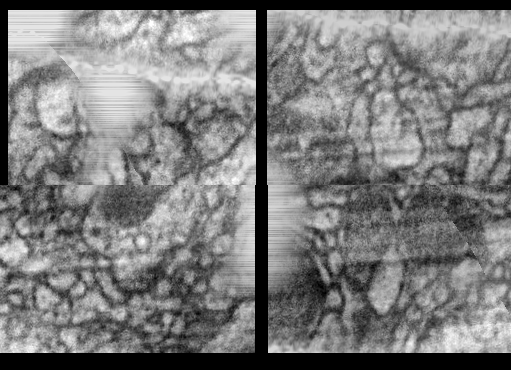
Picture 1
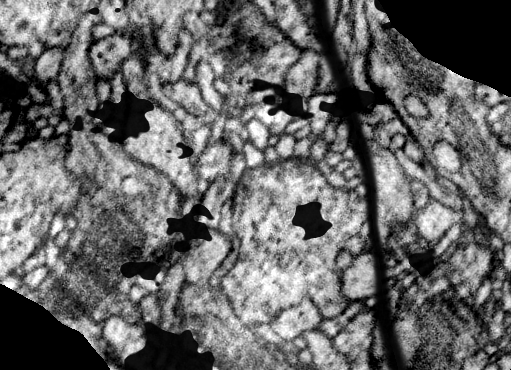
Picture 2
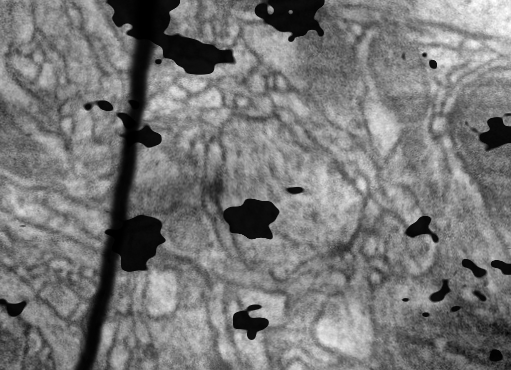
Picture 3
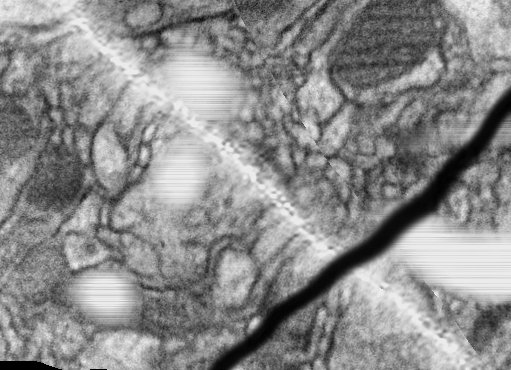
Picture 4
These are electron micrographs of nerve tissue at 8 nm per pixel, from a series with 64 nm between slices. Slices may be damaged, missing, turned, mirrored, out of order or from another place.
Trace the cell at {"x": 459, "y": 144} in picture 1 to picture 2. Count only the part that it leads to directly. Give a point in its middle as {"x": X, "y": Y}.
{"x": 209, "y": 252}

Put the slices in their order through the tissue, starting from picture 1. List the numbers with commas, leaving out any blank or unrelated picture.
1, 3, 4, 2

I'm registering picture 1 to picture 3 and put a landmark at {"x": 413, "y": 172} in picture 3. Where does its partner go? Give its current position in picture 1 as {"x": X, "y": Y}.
{"x": 358, "y": 344}

